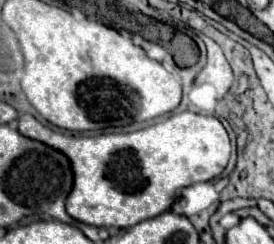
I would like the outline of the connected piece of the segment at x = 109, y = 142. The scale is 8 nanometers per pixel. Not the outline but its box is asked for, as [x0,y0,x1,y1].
[18,112,230,228]

